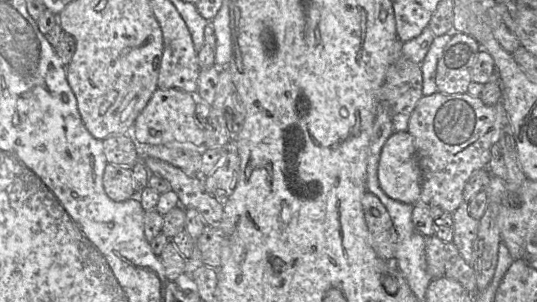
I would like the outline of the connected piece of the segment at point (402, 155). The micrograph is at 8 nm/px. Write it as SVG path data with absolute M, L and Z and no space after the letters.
M408 131L394 132L382 147L378 180L390 198L412 205L418 201L422 173L416 159L414 140Z

